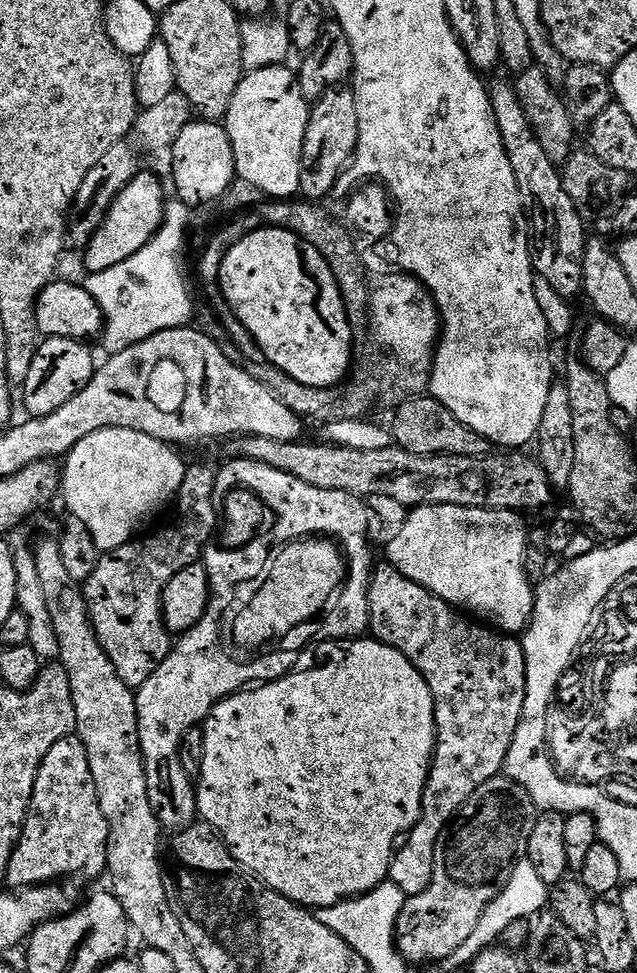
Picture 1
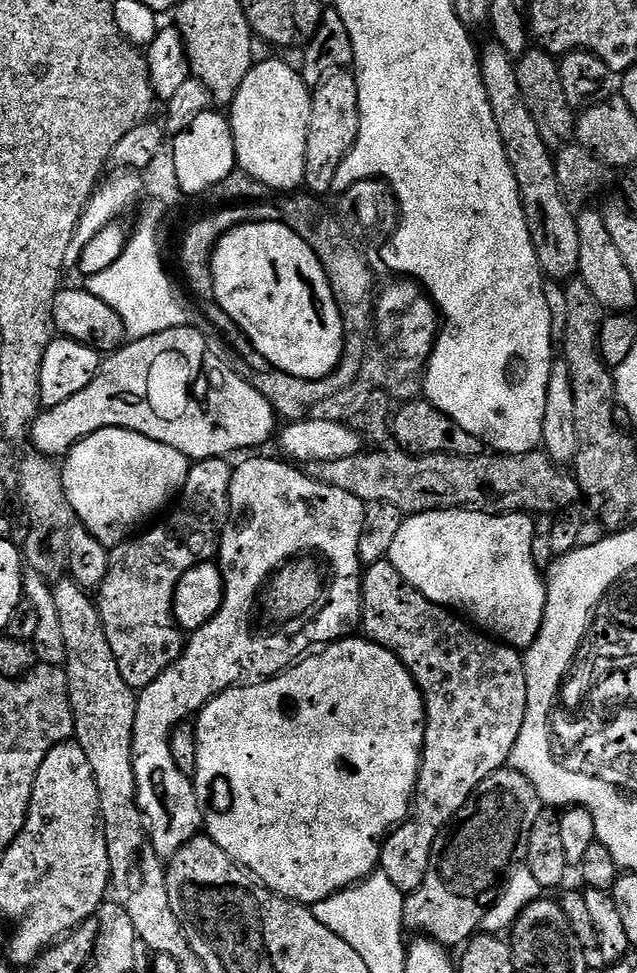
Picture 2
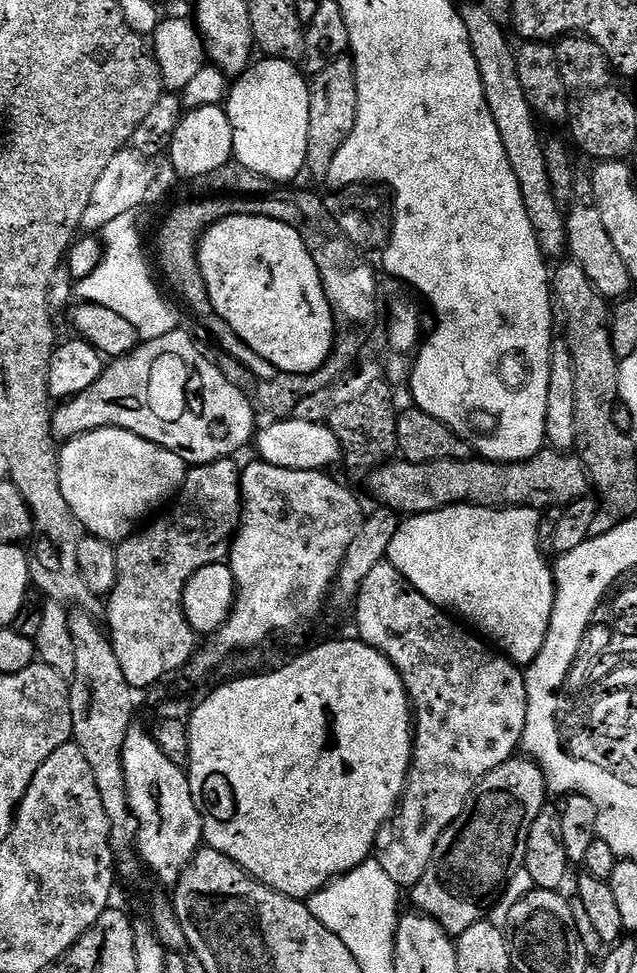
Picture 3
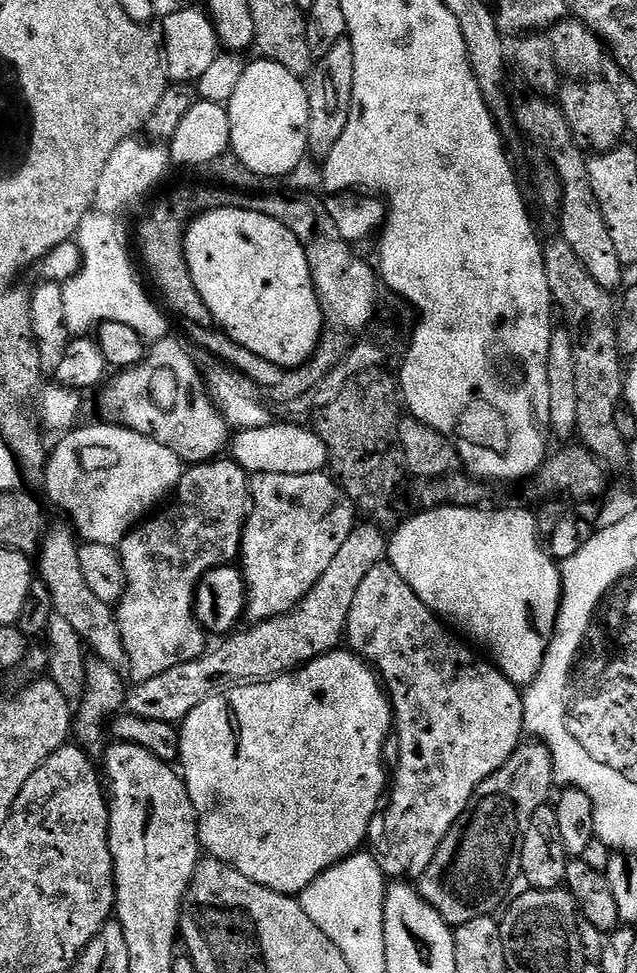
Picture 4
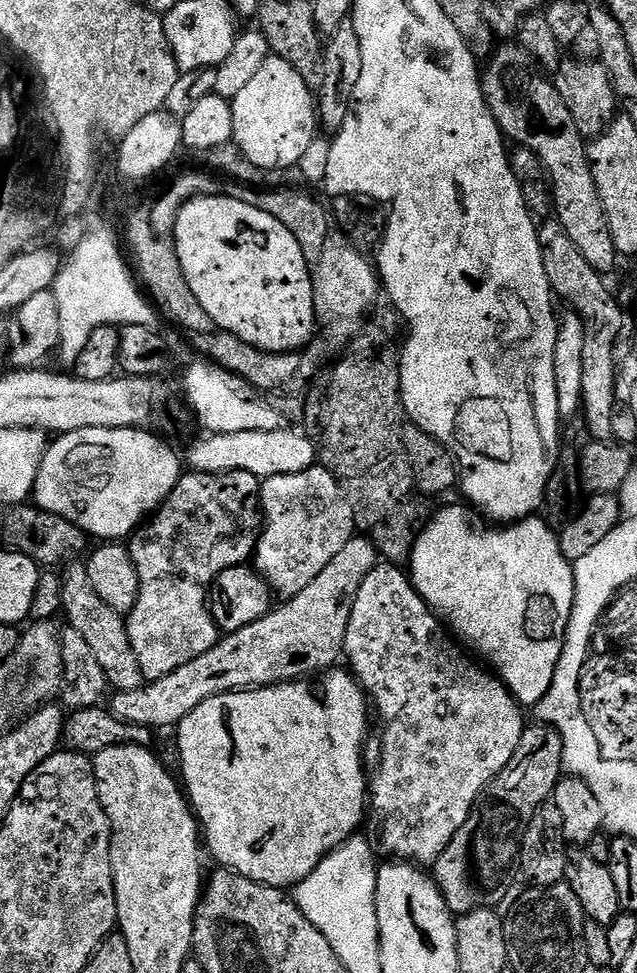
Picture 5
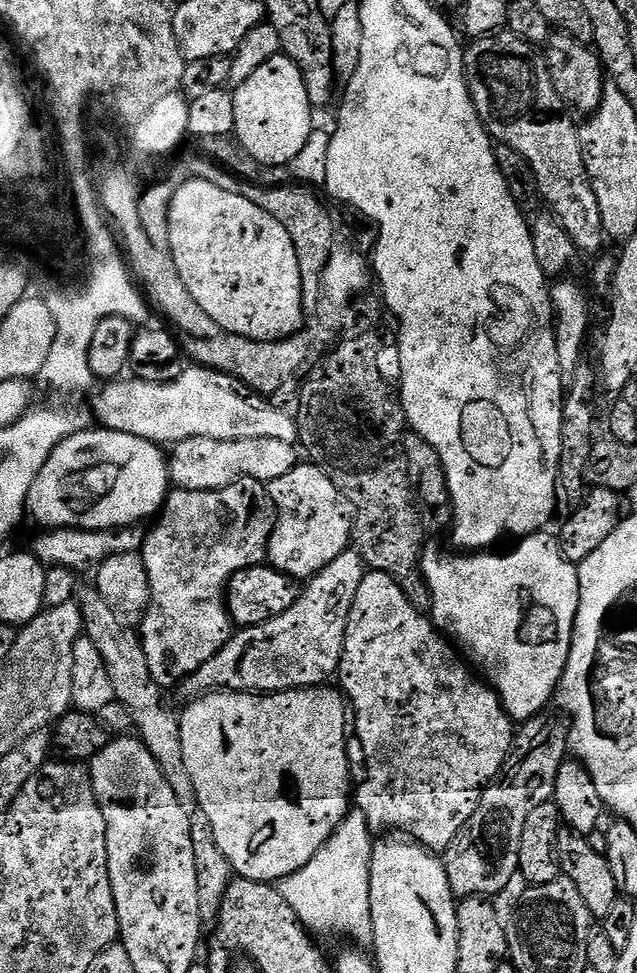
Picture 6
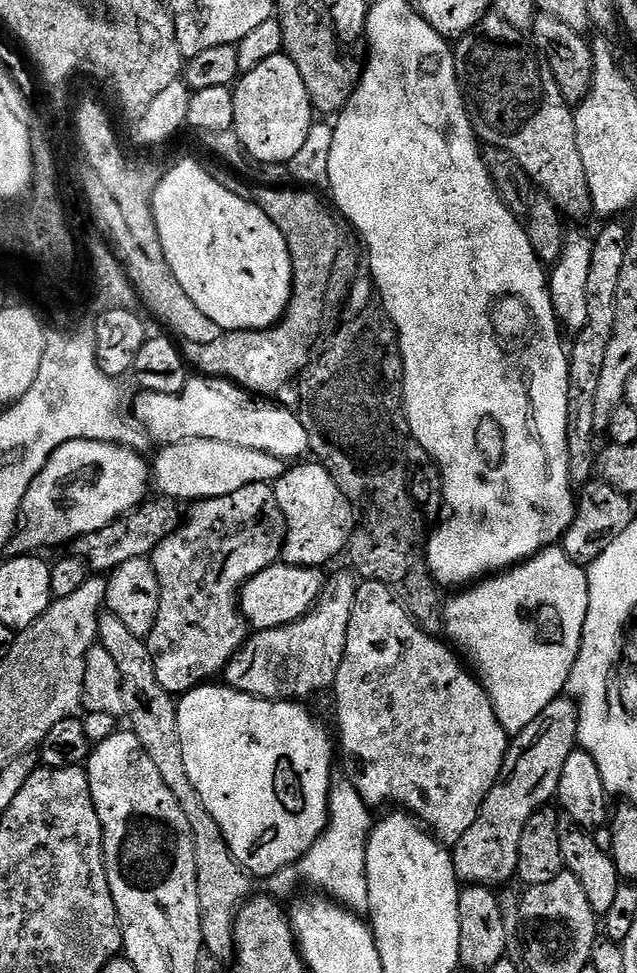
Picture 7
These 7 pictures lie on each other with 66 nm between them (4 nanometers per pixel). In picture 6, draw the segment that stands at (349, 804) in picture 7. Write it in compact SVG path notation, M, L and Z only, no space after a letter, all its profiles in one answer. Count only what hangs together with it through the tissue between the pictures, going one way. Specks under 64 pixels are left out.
M359 810L349 811L348 817L340 823L336 833L324 843L318 854L314 854L314 858L306 867L278 881L282 898L290 902L290 908L294 910L294 914L298 914L301 924L313 933L333 932L336 936L349 936L350 939L357 940L365 946L371 945L374 934L374 922L370 910L370 870L374 847L371 830L373 831L366 814L362 814Z

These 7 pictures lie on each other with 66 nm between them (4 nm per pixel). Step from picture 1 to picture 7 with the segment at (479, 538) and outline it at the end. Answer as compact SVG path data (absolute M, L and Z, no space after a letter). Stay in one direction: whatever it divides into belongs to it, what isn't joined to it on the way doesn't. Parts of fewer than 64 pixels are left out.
M549 546L537 552L536 555L531 556L530 559L505 571L489 575L487 578L481 579L479 582L473 583L471 586L465 587L463 590L457 591L452 595L456 594L457 596L452 596L449 600L447 597L443 601L444 632L446 633L447 639L455 645L459 655L466 661L467 667L471 669L476 679L479 680L480 685L486 690L486 694L494 706L494 714L498 714L498 722L502 722L504 729L509 734L526 730L526 726L530 726L530 722L534 722L534 718L538 718L538 714L542 714L542 710L546 710L546 706L550 706L550 702L561 699L562 693L568 687L568 679L574 670L574 662L578 658L578 650L582 642L582 630L586 626L586 610L590 606L587 571L581 565L575 564L565 554L563 547Z

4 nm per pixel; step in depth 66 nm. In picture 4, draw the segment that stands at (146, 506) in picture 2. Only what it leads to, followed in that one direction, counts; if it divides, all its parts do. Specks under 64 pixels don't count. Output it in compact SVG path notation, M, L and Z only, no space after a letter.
M111 422L99 423L69 431L61 439L65 440L57 448L51 449L42 480L48 483L48 492L55 502L68 511L67 519L74 525L81 541L114 548L157 507L155 504L159 500L167 501L175 493L176 483L182 475L182 461L174 454L174 450L138 434L133 428Z

